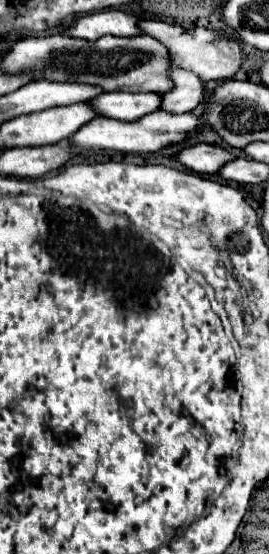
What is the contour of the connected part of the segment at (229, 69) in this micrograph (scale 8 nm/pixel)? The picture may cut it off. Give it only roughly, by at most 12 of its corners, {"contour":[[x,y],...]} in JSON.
{"contour":[[139,20],[173,68],[233,78],[239,42],[205,28]]}

